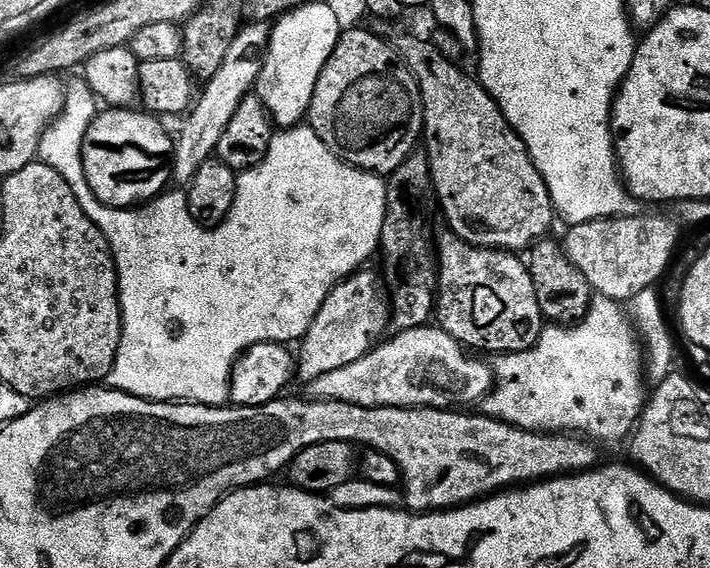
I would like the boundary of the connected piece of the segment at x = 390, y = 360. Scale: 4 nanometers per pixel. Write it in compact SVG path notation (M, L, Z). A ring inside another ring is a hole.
M425 326L409 332L398 332L388 339L375 345L372 351L367 352L362 358L358 358L358 362L350 362L350 366L342 366L342 370L330 370L330 374L322 374L322 378L311 381L307 385L307 395L314 400L337 400L367 408L448 410L453 406L468 406L464 404L472 404L475 400L476 403L483 401L491 392L494 383L491 367L487 363L484 365L482 361L475 360L480 358L469 354L463 344L450 338L450 334L446 334L439 326Z

